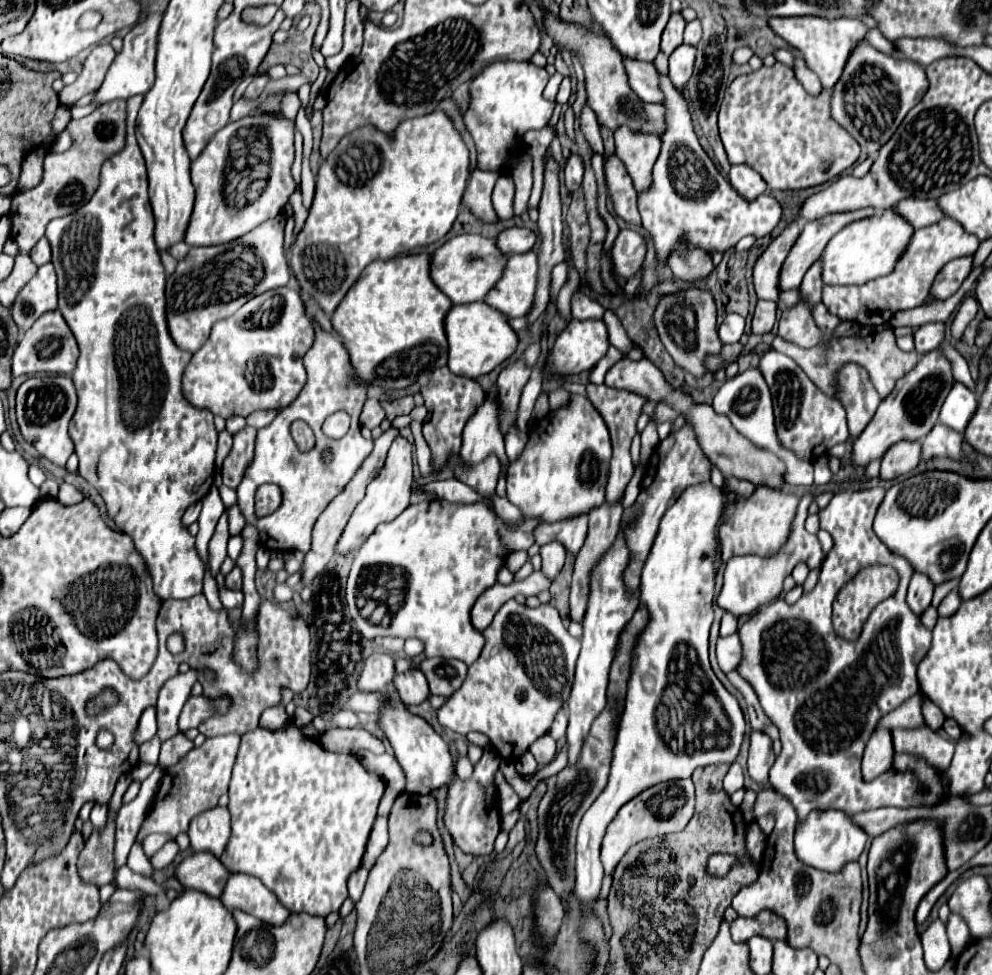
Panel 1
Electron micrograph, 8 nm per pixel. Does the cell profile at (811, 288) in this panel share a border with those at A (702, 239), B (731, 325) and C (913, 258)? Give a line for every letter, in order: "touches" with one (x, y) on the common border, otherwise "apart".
A: apart
B: apart
C: touches (821, 292)

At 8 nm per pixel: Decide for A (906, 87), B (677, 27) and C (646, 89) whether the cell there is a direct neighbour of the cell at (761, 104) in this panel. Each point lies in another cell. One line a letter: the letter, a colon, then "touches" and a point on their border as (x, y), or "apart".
A: touches (841, 126)
B: apart
C: apart

